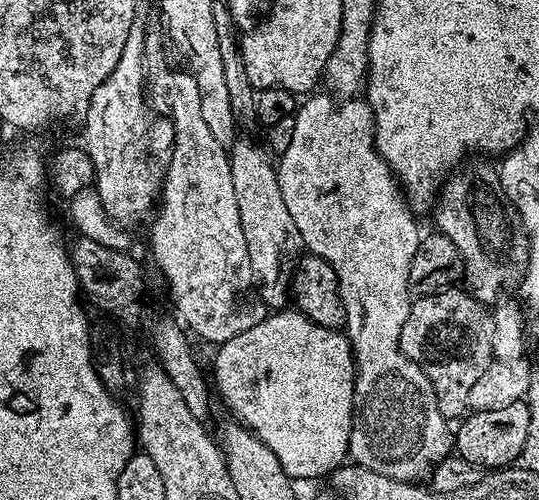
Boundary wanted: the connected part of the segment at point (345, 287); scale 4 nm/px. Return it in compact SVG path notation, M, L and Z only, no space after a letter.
M320 91L307 99L301 100L294 116L296 122L294 123L294 136L290 147L286 147L286 151L279 154L278 164L276 165L278 187L282 187L282 199L286 199L286 207L290 210L290 216L293 217L294 223L298 227L298 235L302 235L304 249L311 256L326 259L326 263L330 263L330 267L334 267L334 275L338 275L340 298L344 304L344 325L348 339L352 343L352 357L356 360L356 386L354 387L354 407L352 408L352 430L348 444L348 457L357 465L366 467L370 471L378 471L378 475L386 475L390 479L398 479L399 481L419 482L431 474L433 467L438 462L453 452L454 433L451 428L448 430L449 418L444 417L438 407L430 379L422 371L422 367L418 367L418 363L410 360L400 349L402 327L406 323L406 315L410 315L410 307L414 300L414 294L408 288L408 284L410 283L410 263L414 263L414 255L418 251L422 236L422 230L416 226L417 214L408 204L396 178L392 176L392 168L384 162L382 155L376 150L376 125L372 122L372 108L368 106L367 100L344 99L337 103L327 92Z

